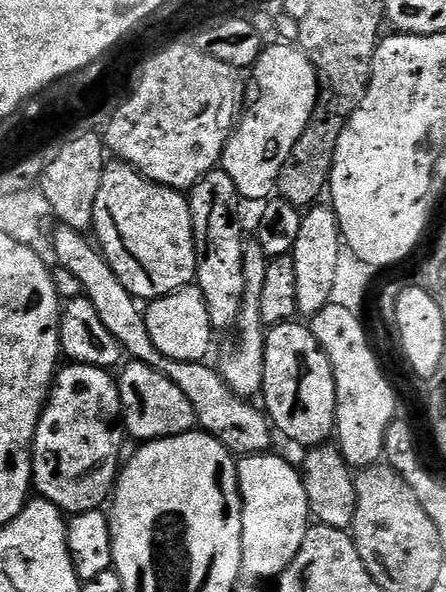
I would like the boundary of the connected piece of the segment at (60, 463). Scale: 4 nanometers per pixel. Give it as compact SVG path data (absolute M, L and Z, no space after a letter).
M70 362L59 367L54 383L50 385L50 394L46 397L46 407L43 408L42 417L36 426L33 491L66 514L99 511L111 499L116 487L116 477L120 471L118 455L124 440L122 436L118 437L122 411L118 382L110 375L107 369L87 364Z

